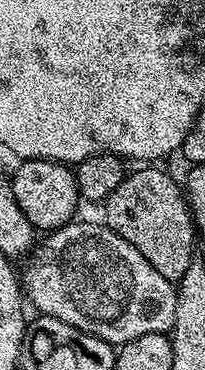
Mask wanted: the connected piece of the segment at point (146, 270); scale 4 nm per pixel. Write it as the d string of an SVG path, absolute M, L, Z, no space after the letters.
M73 220L59 229L51 231L41 243L33 249L33 252L27 259L27 266L22 270L21 285L27 298L27 301L37 309L39 315L47 318L54 318L62 321L64 324L69 324L70 327L78 328L79 331L84 331L88 335L94 335L95 338L102 339L113 346L121 346L128 343L130 340L137 339L138 336L169 333L174 324L174 316L177 314L177 295L176 286L166 280L164 276L129 241L124 237L118 236L106 224L92 224L90 222L80 222L81 220Z

